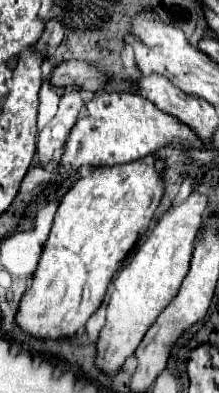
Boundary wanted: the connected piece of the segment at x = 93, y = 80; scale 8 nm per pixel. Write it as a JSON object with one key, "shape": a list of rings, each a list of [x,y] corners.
{"shape":[[[65,61],[53,69],[51,87],[83,87],[85,91],[99,91],[105,83],[105,73],[85,61]]]}

